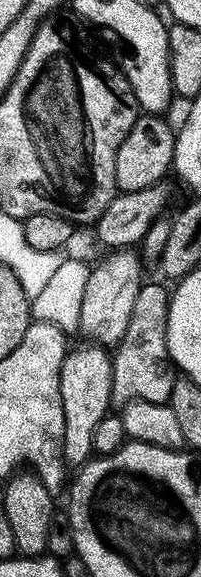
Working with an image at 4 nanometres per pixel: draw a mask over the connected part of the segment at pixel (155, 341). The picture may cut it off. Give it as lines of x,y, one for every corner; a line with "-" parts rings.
143,282
140,293
136,293
136,301
132,308
132,321
128,321
128,329
124,329
124,337
112,351
112,389
110,398
115,404
125,405
136,401
152,401
153,403
169,403
172,385
176,378
174,360
170,358
168,337
166,336
166,318
170,308
169,290
165,291
158,283

